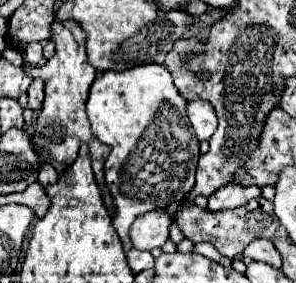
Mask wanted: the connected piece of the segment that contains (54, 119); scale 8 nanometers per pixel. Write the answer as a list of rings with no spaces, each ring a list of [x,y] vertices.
[[[54,22],[52,32],[54,32],[52,40],[56,42],[54,56],[44,66],[38,68],[22,66],[27,75],[32,78],[40,76],[46,84],[46,98],[44,98],[44,106],[38,114],[34,146],[38,148],[40,140],[42,140],[42,152],[48,154],[50,164],[58,170],[58,174],[62,174],[76,160],[78,148],[82,144],[88,144],[96,182],[104,196],[106,208],[110,210],[110,214],[114,214],[114,200],[112,200],[112,194],[108,192],[108,186],[104,184],[104,162],[106,162],[106,156],[110,154],[110,146],[104,146],[98,142],[98,138],[90,130],[88,116],[84,114],[84,102],[86,102],[88,90],[96,78],[96,70],[90,66],[90,62],[86,58],[86,34],[80,30],[80,26],[76,22]]]

